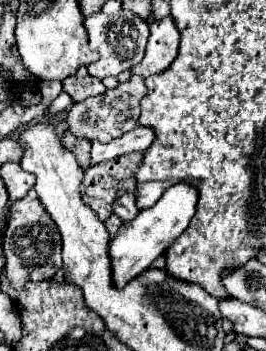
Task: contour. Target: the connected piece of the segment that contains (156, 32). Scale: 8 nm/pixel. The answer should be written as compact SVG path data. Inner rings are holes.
M167 17L161 19L159 23L153 23L145 57L137 67L131 69L131 75L147 79L151 75L163 73L175 61L177 47L179 47L179 31L173 19Z

